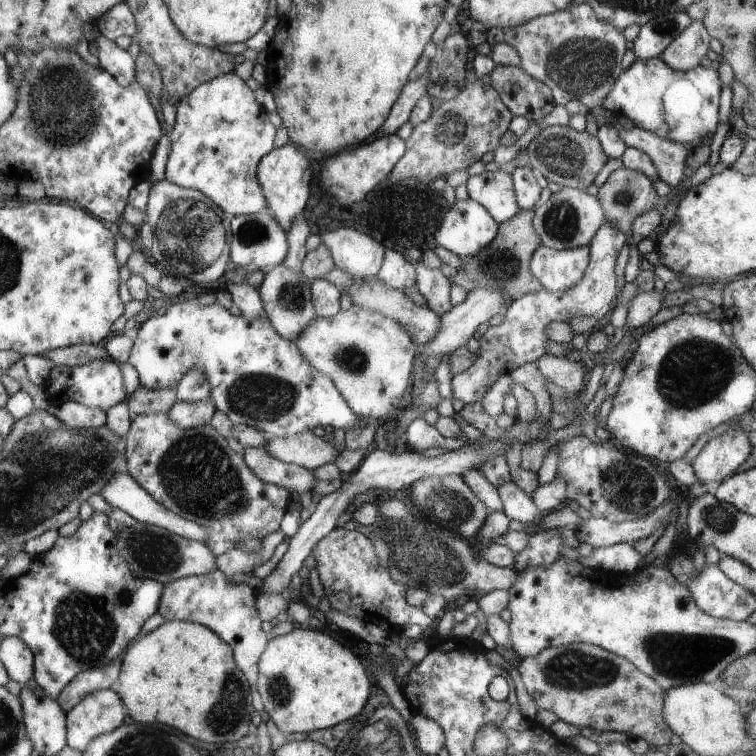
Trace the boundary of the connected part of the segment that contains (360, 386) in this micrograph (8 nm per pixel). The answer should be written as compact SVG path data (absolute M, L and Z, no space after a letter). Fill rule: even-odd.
M353 304L348 310L340 309L336 316L330 316L330 318L315 316L312 324L308 324L293 343L304 354L304 358L312 364L312 368L316 368L318 372L322 372L332 380L356 416L376 418L384 425L400 414L404 400L410 394L410 388L414 384L412 360L416 358L416 348L420 349L420 344L412 340L411 333L404 328L404 324L398 324L396 320L384 318L382 314L370 312L366 308Z

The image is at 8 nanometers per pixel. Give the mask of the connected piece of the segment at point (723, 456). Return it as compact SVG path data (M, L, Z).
M728 430L708 441L693 461L694 474L714 494L719 484L732 476L752 452L744 430Z

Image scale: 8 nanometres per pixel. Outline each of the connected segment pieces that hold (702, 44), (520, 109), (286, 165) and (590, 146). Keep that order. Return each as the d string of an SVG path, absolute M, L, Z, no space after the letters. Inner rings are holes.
M693 21L691 26L680 32L678 39L673 40L662 52L662 60L672 68L689 72L702 62L710 50L710 35L702 21Z
M496 65L490 73L492 86L511 109L514 117L529 121L542 121L555 104L550 88L526 74L520 66Z
M292 143L272 150L266 156L263 156L262 162L259 163L256 178L263 188L264 198L266 198L268 206L274 217L274 220L280 224L289 233L292 220L296 220L296 216L300 216L308 204L310 198L310 190L312 190L312 172L310 172L310 158L300 152Z
M568 125L548 126L532 139L526 154L530 167L538 178L544 177L562 187L587 189L608 162L608 155L598 139L587 131L577 132Z

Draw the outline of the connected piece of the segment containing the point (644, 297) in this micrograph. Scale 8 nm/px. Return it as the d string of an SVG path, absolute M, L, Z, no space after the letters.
M655 290L649 292L640 291L628 304L628 316L626 316L626 329L644 327L662 309L664 291Z

